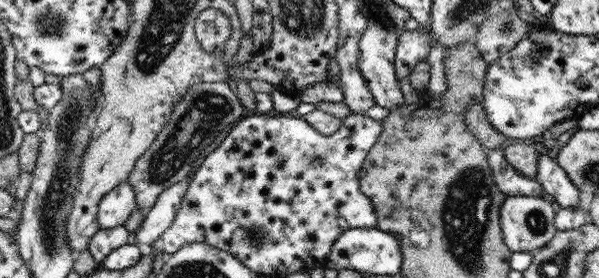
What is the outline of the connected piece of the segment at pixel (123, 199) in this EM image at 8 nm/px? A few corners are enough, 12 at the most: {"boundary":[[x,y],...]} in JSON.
{"boundary":[[123,182],[99,204],[99,230],[125,226],[137,195]]}

